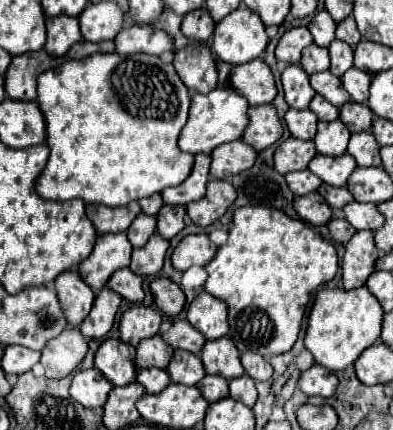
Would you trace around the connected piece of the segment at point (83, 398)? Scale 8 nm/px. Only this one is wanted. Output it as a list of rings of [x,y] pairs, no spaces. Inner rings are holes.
[[[93,367],[93,369],[79,371],[73,377],[69,393],[81,405],[85,405],[89,409],[99,409],[107,401],[107,395],[109,395],[111,387],[113,385],[105,379],[105,375],[99,369]]]

